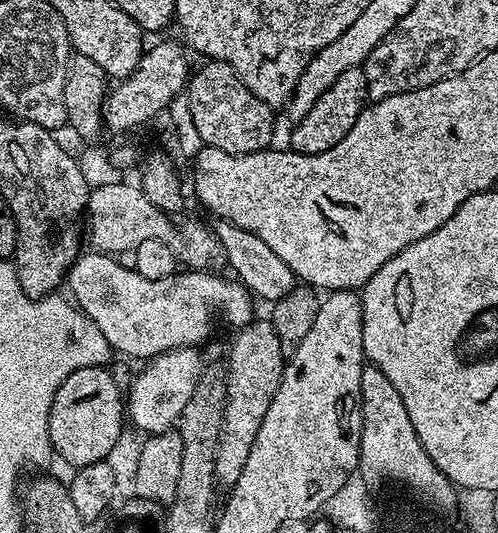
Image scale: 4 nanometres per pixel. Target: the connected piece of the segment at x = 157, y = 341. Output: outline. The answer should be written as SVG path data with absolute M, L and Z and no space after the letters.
M99 252L81 253L76 263L68 269L66 290L74 299L75 305L83 312L84 317L96 323L98 332L106 336L108 345L117 355L125 354L128 358L144 358L151 360L167 350L181 350L183 346L199 347L212 334L212 325L216 318L224 314L232 328L247 326L253 321L252 305L254 299L241 282L219 278L216 272L185 269L184 274L174 272L170 276L162 276L158 280L146 280L131 265L123 266L119 257Z

